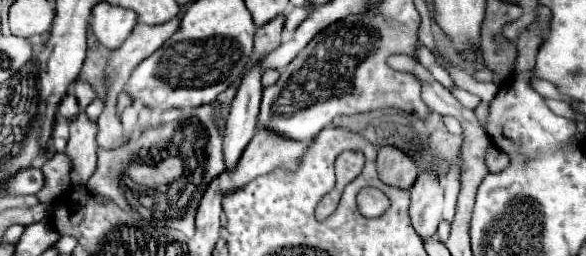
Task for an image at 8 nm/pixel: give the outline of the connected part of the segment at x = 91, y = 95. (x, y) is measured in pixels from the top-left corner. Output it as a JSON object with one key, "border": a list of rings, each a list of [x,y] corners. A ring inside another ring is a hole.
{"border":[[[76,81],[74,87],[72,87],[72,93],[78,99],[80,109],[86,109],[86,105],[92,103],[98,97],[98,93],[94,91],[94,87],[88,81]]]}

